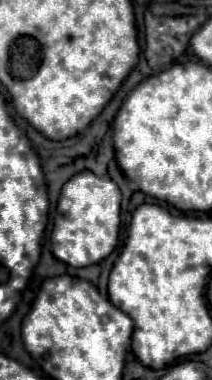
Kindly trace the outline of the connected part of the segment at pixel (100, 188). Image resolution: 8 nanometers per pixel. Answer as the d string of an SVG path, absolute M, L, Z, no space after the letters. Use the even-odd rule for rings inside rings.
M82 171L64 183L52 229L52 253L72 265L88 267L106 259L119 244L121 193L108 177L98 177L92 171Z

